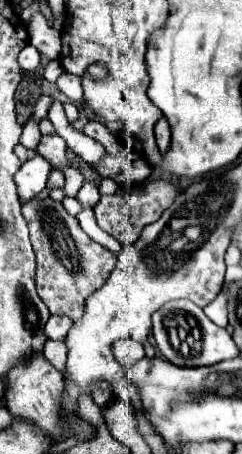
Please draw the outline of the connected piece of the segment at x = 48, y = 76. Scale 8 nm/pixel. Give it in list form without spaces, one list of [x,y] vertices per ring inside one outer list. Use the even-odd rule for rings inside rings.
[[[52,60],[46,66],[43,76],[47,81],[56,81],[63,72],[60,60]]]

